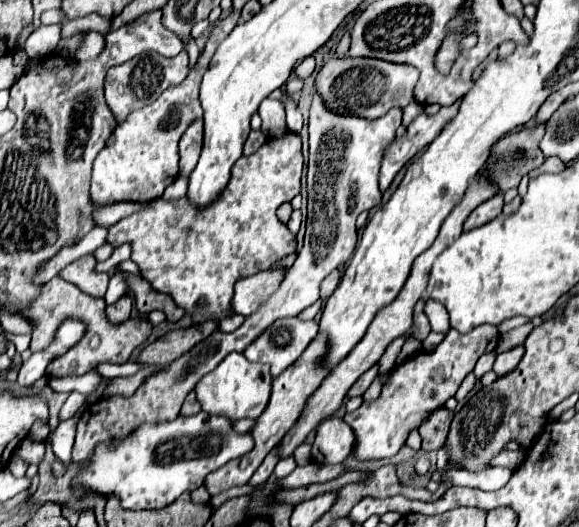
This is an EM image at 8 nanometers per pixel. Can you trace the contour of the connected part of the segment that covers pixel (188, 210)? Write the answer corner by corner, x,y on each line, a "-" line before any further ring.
286,131
286,135
282,135
282,137
268,137
266,143
264,143
254,155
250,155
250,157
240,157
240,159
234,163
232,173
230,173
230,181
228,181
226,189
222,191
222,195
220,195
214,203
210,203
210,207
204,207
204,209
194,207
188,199
174,199
174,201
156,199
152,205
146,205
144,209
140,209
140,211
132,213
132,215
120,219
118,223
110,225
110,227
108,227
106,243
110,243
112,247
120,247
120,245
124,245
124,243
130,243
130,245
132,245
132,255
130,255
130,259
140,267
140,277
146,279
146,281
154,287
154,291
170,295
170,297
178,303
178,307
186,309
186,311
192,315
192,319
194,319
196,323
198,323
198,321
204,321
206,317
218,317
218,319
222,319
222,317
226,317
228,311
230,311
230,301
232,301
232,297
234,297
234,283
236,283
240,277
250,277
250,275
256,275
258,271
266,271
266,267
270,267
274,261
278,261
278,259
282,259
282,257
286,257
286,255
290,255
290,253
296,251
296,237
288,231
286,225
282,225
282,223
278,221
276,211
278,211
278,207
280,207
282,203
292,201
292,199
300,193
300,177
302,177
302,143
300,143
300,135
298,135
298,133
292,133
292,131

